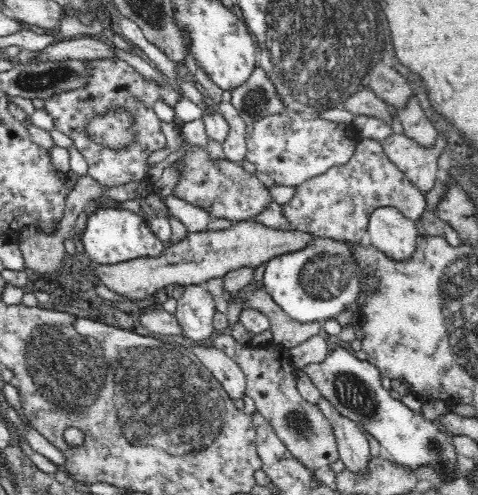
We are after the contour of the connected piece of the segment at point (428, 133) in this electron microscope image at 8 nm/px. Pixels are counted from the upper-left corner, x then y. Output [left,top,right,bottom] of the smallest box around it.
[397,95,440,147]

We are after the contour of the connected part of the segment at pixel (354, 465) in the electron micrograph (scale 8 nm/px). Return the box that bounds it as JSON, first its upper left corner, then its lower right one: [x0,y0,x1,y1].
[317,396,371,475]

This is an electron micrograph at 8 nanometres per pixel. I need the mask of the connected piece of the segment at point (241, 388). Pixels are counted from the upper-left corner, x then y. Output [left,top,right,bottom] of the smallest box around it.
[190,346,246,400]

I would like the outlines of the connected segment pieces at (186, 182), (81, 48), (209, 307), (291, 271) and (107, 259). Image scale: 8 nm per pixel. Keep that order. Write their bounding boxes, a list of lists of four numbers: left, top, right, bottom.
[[168,122,272,221],[32,35,117,63],[177,285,216,340],[263,237,362,322],[79,207,165,265]]

